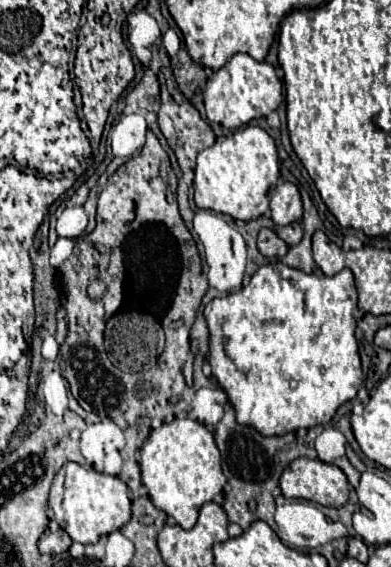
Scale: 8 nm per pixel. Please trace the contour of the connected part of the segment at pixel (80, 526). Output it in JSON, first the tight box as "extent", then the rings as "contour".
{"extent":[49,462,131,544],"contour":[[[67,462],[55,476],[49,506],[57,524],[71,536],[73,542],[95,544],[101,536],[123,528],[131,520],[131,500],[129,488],[117,476],[95,472],[93,468],[83,468],[77,462]]]}

